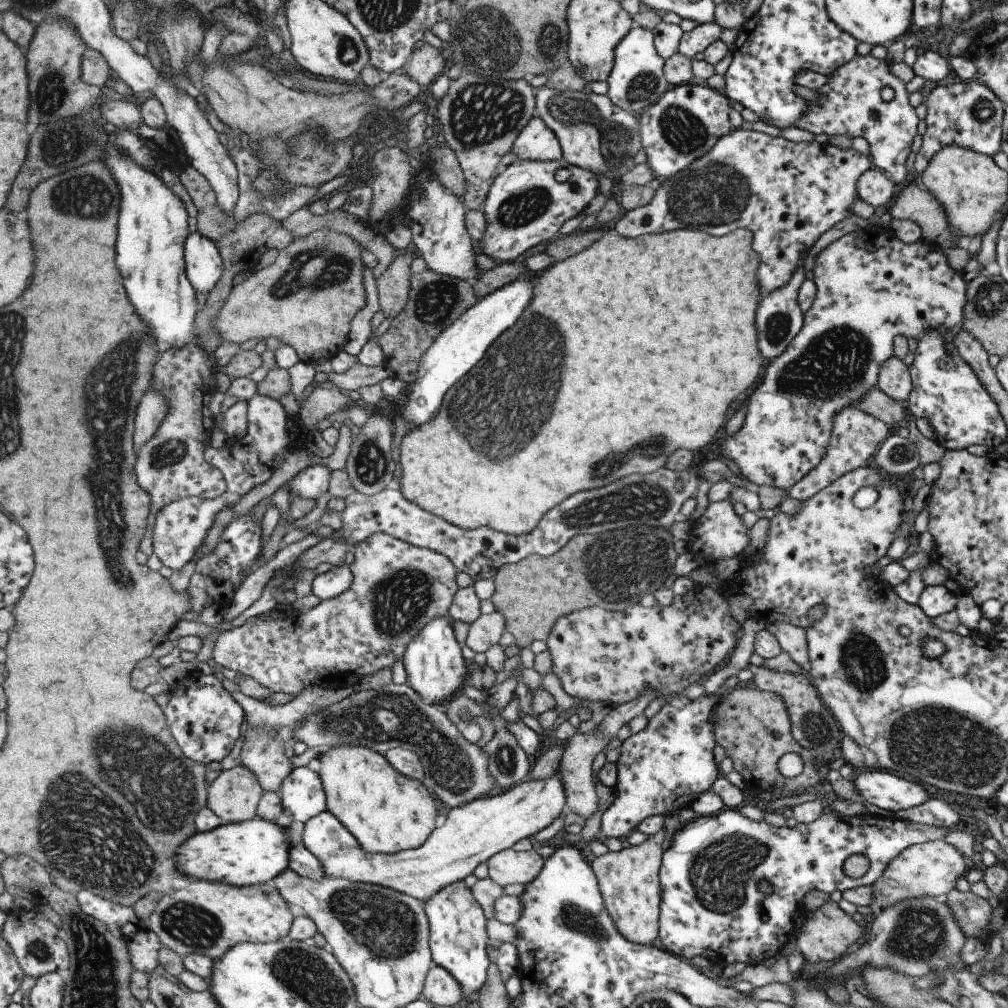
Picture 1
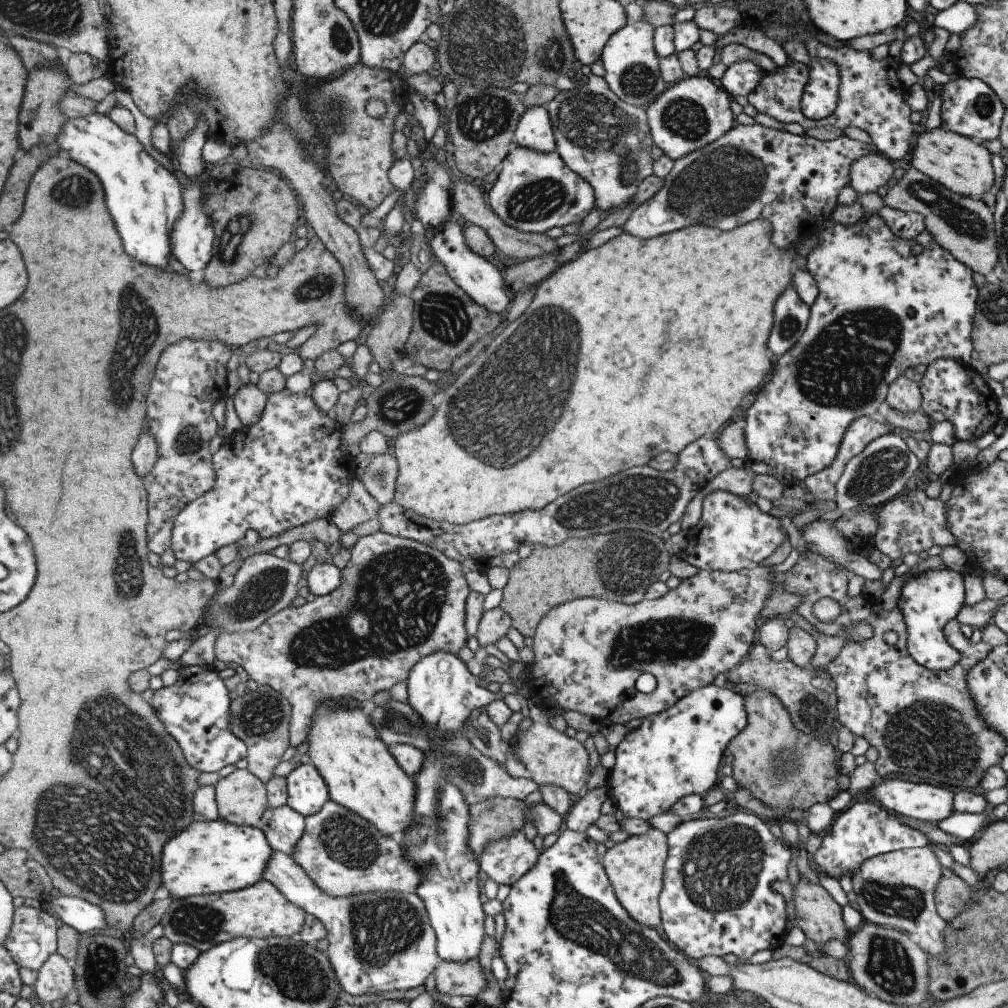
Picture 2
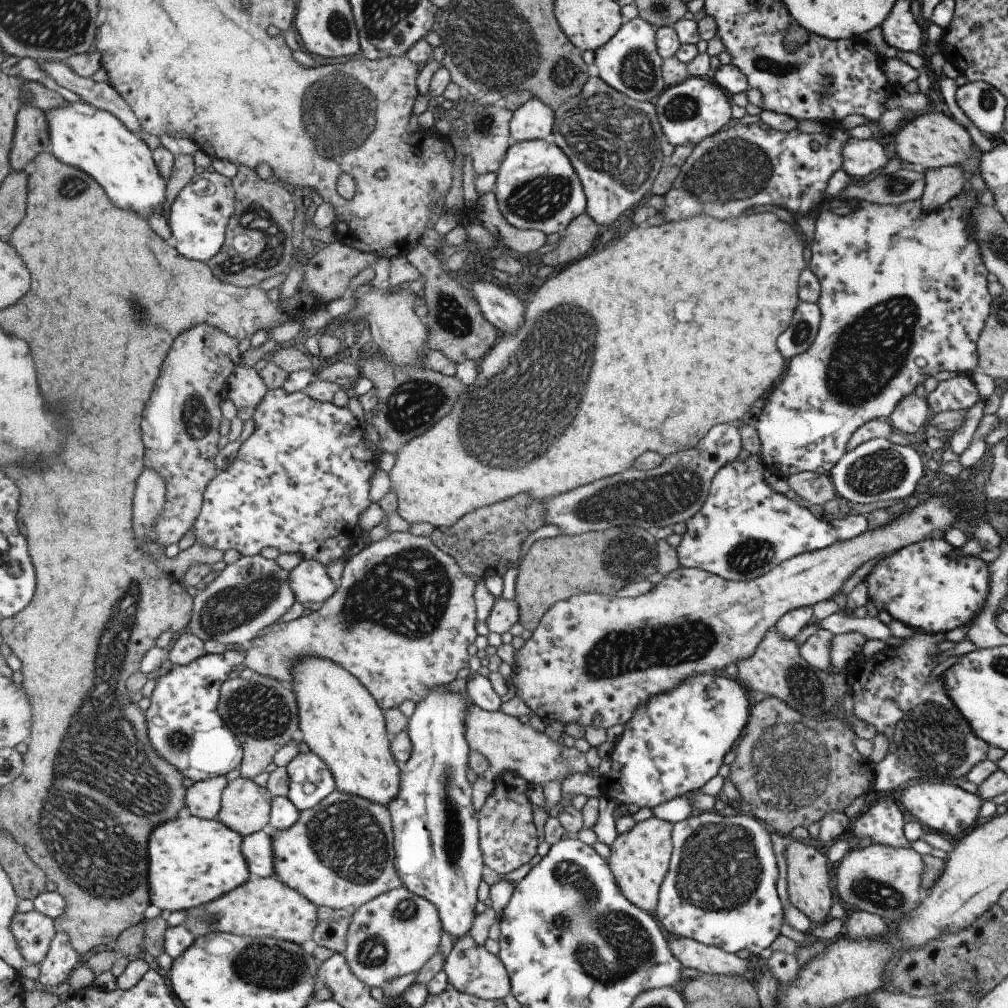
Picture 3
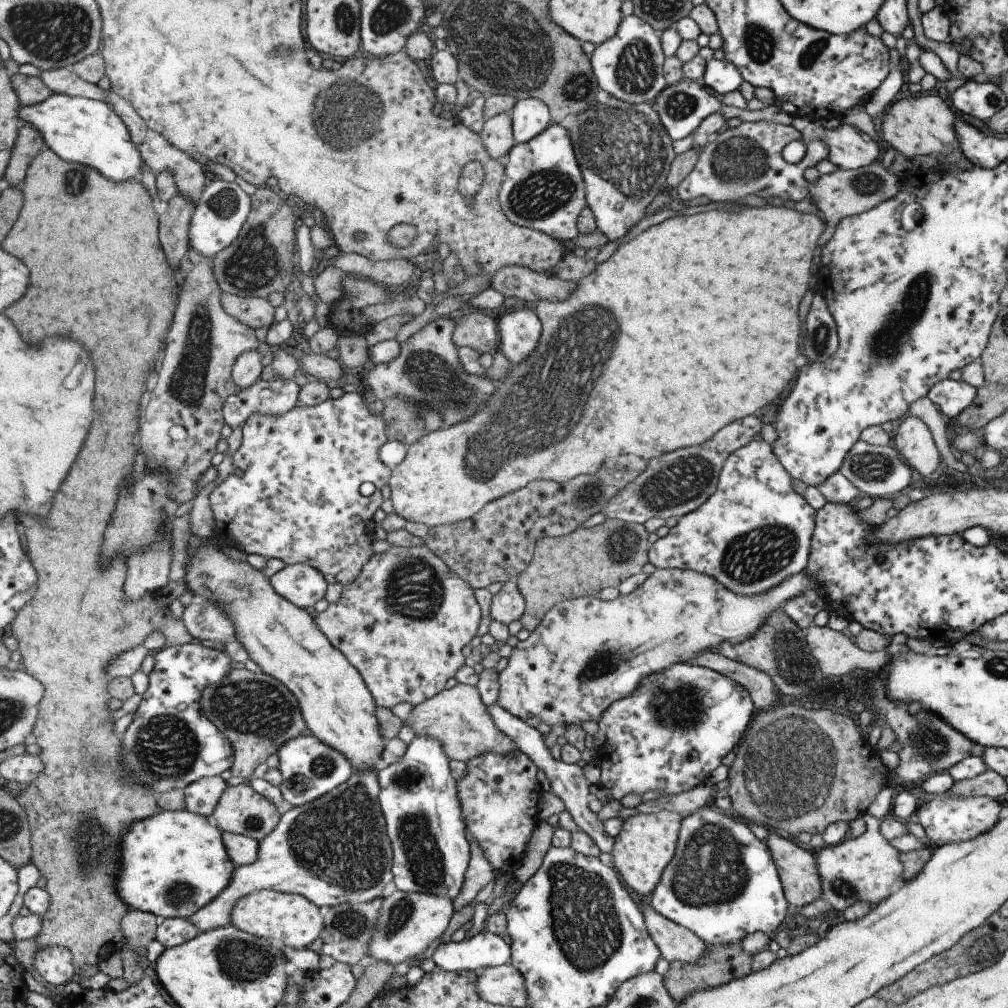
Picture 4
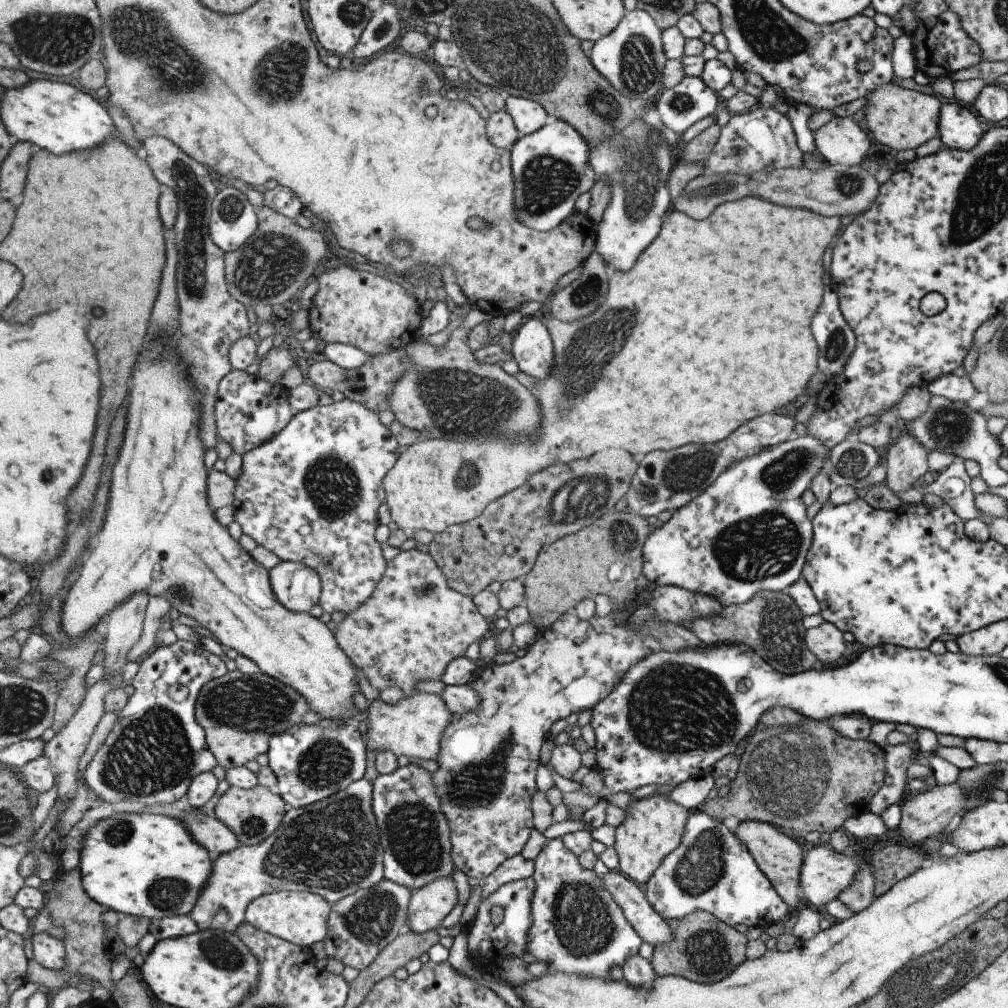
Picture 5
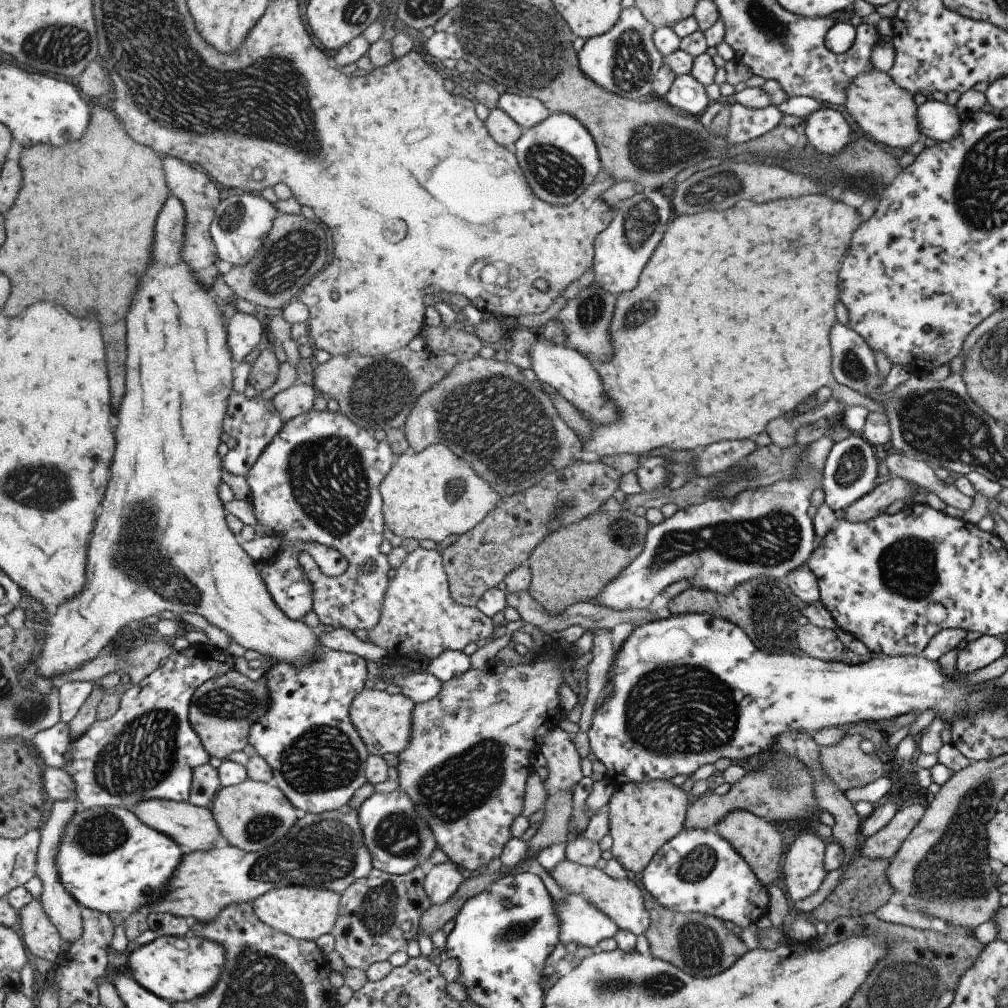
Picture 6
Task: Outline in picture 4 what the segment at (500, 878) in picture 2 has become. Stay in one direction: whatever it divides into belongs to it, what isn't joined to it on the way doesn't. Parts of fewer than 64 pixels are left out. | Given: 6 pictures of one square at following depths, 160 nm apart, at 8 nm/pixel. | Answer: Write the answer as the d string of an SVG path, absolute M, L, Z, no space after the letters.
M521 751L498 755L483 753L467 759L465 774L458 780L458 801L465 816L467 838L479 847L499 876L512 877L522 864L527 843L538 818L537 767Z

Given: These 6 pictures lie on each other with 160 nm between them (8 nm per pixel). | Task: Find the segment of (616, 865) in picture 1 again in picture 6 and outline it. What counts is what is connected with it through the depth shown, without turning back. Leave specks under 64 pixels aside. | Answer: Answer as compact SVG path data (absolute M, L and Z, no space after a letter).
M669 779L648 780L638 783L614 783L607 807L608 834L612 838L610 852L629 872L641 872L653 854L670 838L683 830L684 816L691 797Z

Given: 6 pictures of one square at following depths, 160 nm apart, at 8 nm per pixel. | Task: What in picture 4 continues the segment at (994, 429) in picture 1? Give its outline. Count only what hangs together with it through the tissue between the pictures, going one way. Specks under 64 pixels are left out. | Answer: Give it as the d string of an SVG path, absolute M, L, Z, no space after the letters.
M945 378L932 384L926 395L939 412L955 422L955 418L959 418L961 412L971 404L976 390L964 381Z

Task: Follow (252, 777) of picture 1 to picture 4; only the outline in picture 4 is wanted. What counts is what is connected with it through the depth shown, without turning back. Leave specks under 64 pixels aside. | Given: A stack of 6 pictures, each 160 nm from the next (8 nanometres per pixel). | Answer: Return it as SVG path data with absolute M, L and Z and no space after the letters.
M251 785L227 787L213 814L223 831L244 834L258 841L262 841L278 828L282 815L280 808L271 799L253 790Z

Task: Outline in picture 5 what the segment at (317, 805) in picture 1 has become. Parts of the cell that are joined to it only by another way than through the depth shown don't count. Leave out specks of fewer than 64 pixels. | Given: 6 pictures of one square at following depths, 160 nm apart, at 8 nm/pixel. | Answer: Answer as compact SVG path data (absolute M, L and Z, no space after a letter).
M303 723L271 736L268 764L277 775L277 791L289 805L298 809L325 801L363 780L369 764L367 747L357 724L319 726Z

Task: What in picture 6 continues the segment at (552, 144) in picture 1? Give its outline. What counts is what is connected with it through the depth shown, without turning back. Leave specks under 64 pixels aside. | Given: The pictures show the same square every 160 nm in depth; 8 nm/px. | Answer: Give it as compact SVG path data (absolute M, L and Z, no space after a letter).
M503 93L498 96L496 108L505 111L519 126L531 128L542 121L549 111L542 99L535 96Z

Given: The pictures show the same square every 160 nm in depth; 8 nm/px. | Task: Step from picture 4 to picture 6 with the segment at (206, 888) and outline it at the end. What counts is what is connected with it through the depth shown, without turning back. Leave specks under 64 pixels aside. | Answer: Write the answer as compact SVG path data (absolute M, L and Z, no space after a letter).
M97 807L85 808L83 812L77 811L73 815L64 830L56 854L56 867L64 887L82 907L102 913L120 912L123 916L127 916L148 908L166 895L168 884L183 857L183 852L179 852L177 843L170 836L143 824L131 809Z

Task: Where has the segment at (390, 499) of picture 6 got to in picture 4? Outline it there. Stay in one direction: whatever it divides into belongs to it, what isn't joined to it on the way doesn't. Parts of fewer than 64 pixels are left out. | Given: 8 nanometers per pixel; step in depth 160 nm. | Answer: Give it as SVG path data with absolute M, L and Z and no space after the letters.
M768 203L744 206L738 210L714 209L697 214L671 216L648 227L632 240L620 244L592 272L574 282L570 296L558 303L538 301L535 314L541 323L541 332L529 357L512 365L504 380L493 381L496 391L487 404L473 417L450 427L441 427L409 446L405 458L392 469L391 500L394 512L411 522L422 522L427 527L453 525L478 513L483 505L509 494L532 480L565 482L576 475L591 476L607 457L635 456L649 460L659 455L709 440L719 428L733 420L753 415L765 404L775 403L781 392L798 373L795 358L799 354L799 300L811 288L811 262L817 238L825 224L817 214L795 210L791 204L780 207Z

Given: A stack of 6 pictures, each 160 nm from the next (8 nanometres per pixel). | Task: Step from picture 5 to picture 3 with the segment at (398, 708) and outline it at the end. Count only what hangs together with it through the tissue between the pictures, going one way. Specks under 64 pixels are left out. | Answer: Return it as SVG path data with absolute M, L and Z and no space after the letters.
M470 704L466 710L465 718L465 739L466 743L471 747L471 750L479 752L489 766L482 773L477 775L475 779L475 814L481 812L482 805L486 796L493 789L493 783L498 773L501 771L513 771L521 778L529 781L533 786L541 785L547 781L556 781L561 778L566 772L581 773L591 776L593 779L599 778L598 770L593 772L589 769L583 753L574 747L559 746L556 742L550 742L544 733L535 732L528 724L521 724L515 717L501 713L500 711L486 711L481 707Z

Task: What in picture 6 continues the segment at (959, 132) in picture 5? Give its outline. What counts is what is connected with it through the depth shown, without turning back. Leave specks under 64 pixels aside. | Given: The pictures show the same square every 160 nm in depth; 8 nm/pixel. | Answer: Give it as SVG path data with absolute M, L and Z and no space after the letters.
M942 98L925 101L915 109L916 128L923 138L935 142L948 141L960 127L955 105L948 105Z

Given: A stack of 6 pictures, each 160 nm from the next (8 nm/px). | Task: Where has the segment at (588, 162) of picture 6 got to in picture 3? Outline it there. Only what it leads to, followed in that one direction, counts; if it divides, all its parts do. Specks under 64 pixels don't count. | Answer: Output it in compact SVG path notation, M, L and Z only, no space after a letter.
M550 139L513 142L507 147L503 160L496 170L493 193L504 222L518 229L539 230L546 235L551 232L563 234L566 226L583 213L586 207L586 198L578 176L563 151Z

